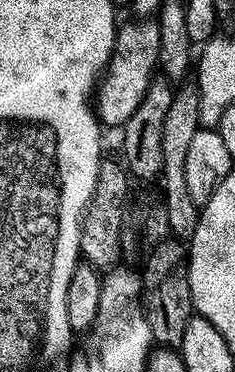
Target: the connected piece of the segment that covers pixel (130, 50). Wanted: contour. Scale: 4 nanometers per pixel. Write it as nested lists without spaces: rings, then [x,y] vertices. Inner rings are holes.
[[[139,18],[136,23],[126,23],[117,28],[114,37],[114,54],[96,87],[96,114],[103,128],[125,127],[128,117],[136,113],[136,105],[144,101],[150,82],[159,70],[161,49],[160,29],[153,18]]]

